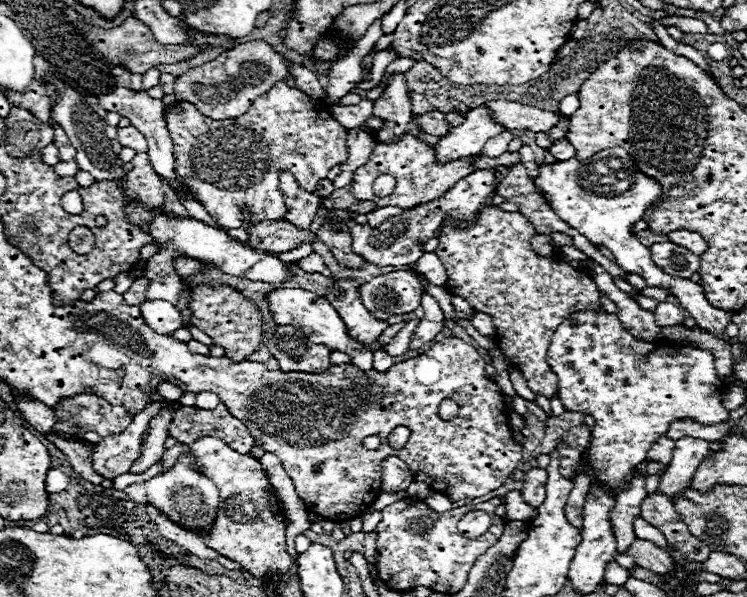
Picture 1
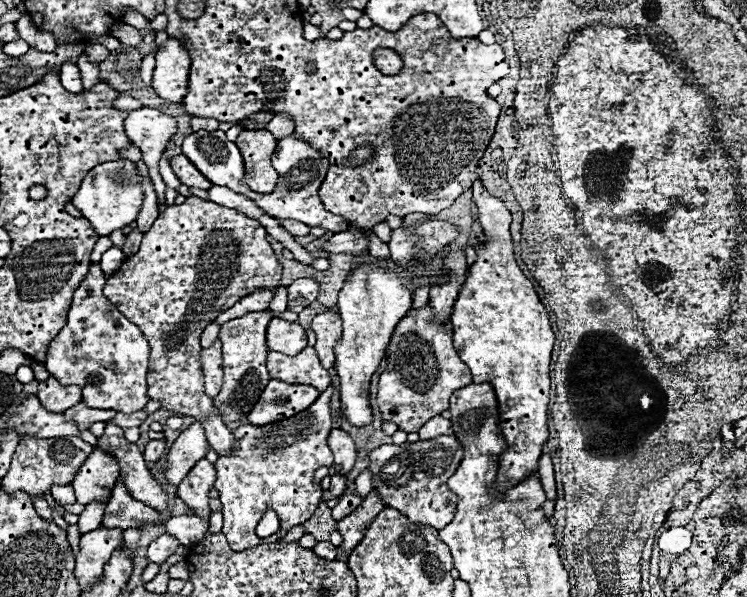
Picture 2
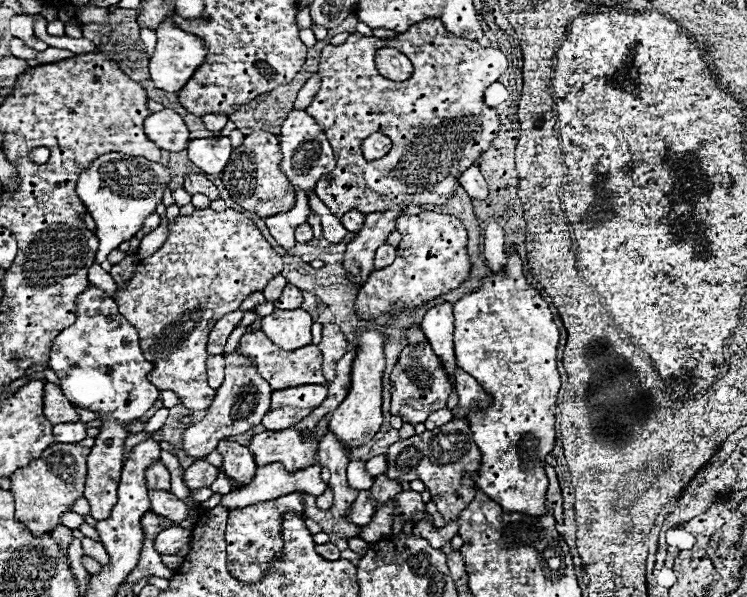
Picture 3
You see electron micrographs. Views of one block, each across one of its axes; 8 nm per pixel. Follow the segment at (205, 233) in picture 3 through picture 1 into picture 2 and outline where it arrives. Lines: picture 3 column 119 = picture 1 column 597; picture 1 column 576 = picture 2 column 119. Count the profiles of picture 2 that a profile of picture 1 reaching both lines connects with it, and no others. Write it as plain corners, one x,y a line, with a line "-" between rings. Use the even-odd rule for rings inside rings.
192,196
184,204
168,206
166,212
162,212
152,224
152,228
144,232
140,250
126,258
124,264
106,280
104,296
116,304
116,308
130,322
134,322
150,342
152,352
148,366
148,398
158,398
162,408
174,414
194,416
198,422
202,422
210,446
220,456
226,456
234,450
234,434
224,426
222,418
212,406
212,398
206,396
200,368
200,334
216,320
216,316
220,316
218,312
232,308
240,298
252,294
258,288
278,288
280,276
282,264
276,260
266,240
266,230
260,226
260,222
240,214
238,210

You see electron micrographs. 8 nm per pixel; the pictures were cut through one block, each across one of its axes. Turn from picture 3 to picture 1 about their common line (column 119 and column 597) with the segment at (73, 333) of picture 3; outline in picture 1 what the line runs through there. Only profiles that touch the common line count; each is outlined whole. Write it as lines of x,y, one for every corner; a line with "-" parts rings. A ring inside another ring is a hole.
584,310
584,312
574,312
572,316
568,316
564,324
560,324
560,328
554,332
552,344
546,354
548,366
558,376
560,384
558,396
564,408
568,412
592,414
596,420
590,444
584,450
582,460
588,462
592,470
592,480
606,486
614,496
610,522
620,552
626,552
632,540
636,540
632,532
632,520
636,514
640,514
640,504
646,496
644,476
634,476
632,482
626,486
626,474
646,460
646,452
660,436
666,434
670,422
690,418
708,426
708,424
722,424
728,420
728,412
724,410
720,400
724,384
716,374
714,356
710,350
700,350
692,346
672,348
672,352
656,352
656,350
658,342
642,342
634,338
624,328
618,314
610,314
604,310
602,312

